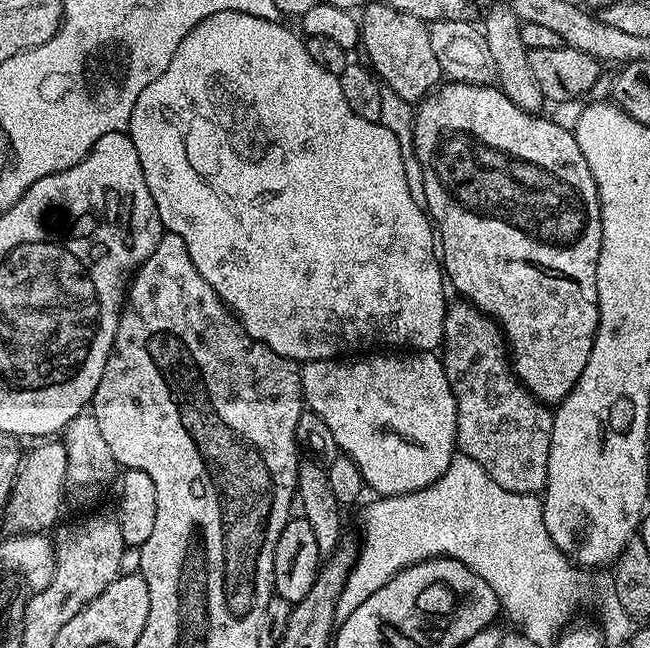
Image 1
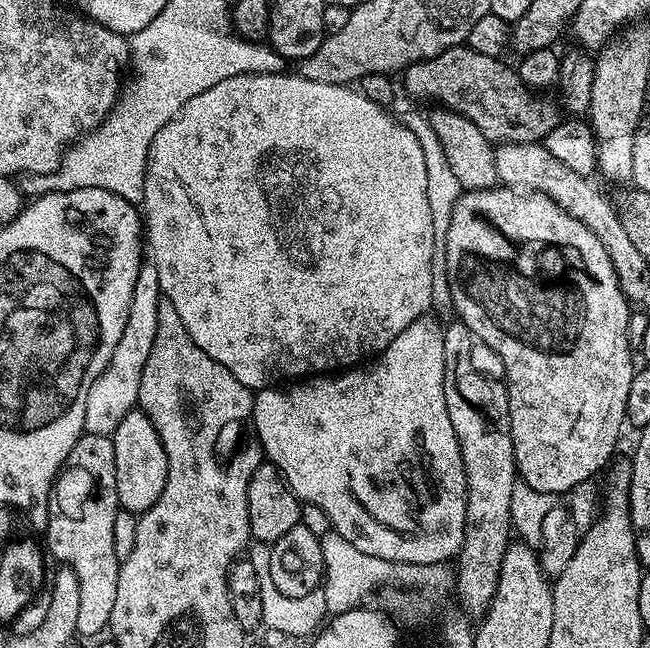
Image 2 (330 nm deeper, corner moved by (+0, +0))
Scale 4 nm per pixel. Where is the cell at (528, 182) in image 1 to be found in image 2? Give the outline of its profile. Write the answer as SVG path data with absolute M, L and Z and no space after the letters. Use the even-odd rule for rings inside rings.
M497 186L495 188L483 188L477 192L470 192L467 190L461 191L460 197L457 198L456 205L453 208L453 213L450 215L450 228L446 233L446 246L443 248L443 254L446 262L446 274L449 278L450 294L453 295L453 306L455 308L455 315L471 330L473 337L481 345L484 344L493 352L494 355L500 359L500 364L504 367L502 379L508 389L508 401L510 402L510 430L512 431L512 441L514 442L514 454L516 455L516 470L519 479L523 483L529 484L534 490L539 492L550 492L553 494L563 494L577 488L579 484L589 483L604 467L608 464L608 459L616 452L616 443L620 440L620 427L625 427L626 424L626 394L630 394L630 382L634 375L634 363L632 364L632 355L634 349L628 344L627 328L628 318L630 315L630 305L628 299L624 296L622 286L618 282L618 274L614 270L614 262L610 262L610 254L606 250L606 246L602 246L602 238L598 238L598 234L594 234L582 222L578 222L578 218L574 218L564 209L558 207L549 196L543 196L541 192L533 192L531 195L525 194L523 191L507 186ZM544 259L556 259L556 264L560 268L564 268L556 277L553 278L549 284L544 284L544 272L540 267L544 264Z

